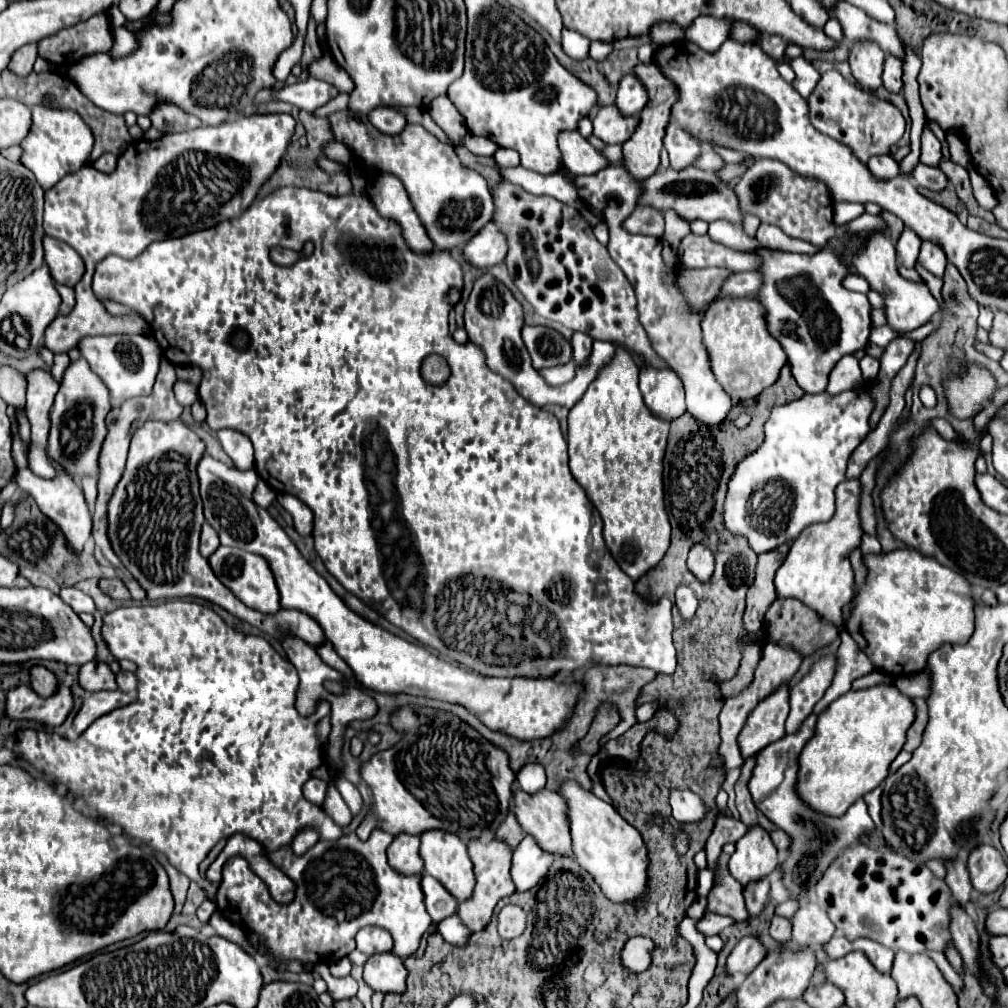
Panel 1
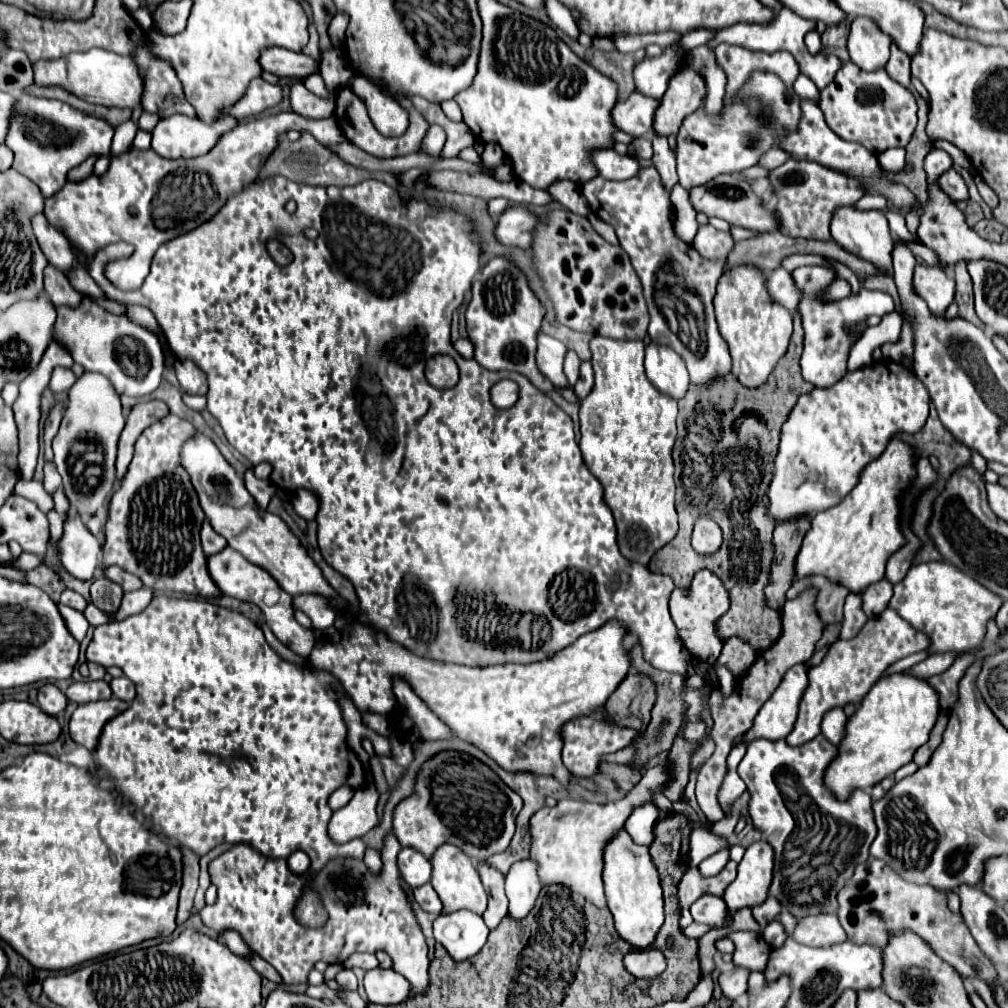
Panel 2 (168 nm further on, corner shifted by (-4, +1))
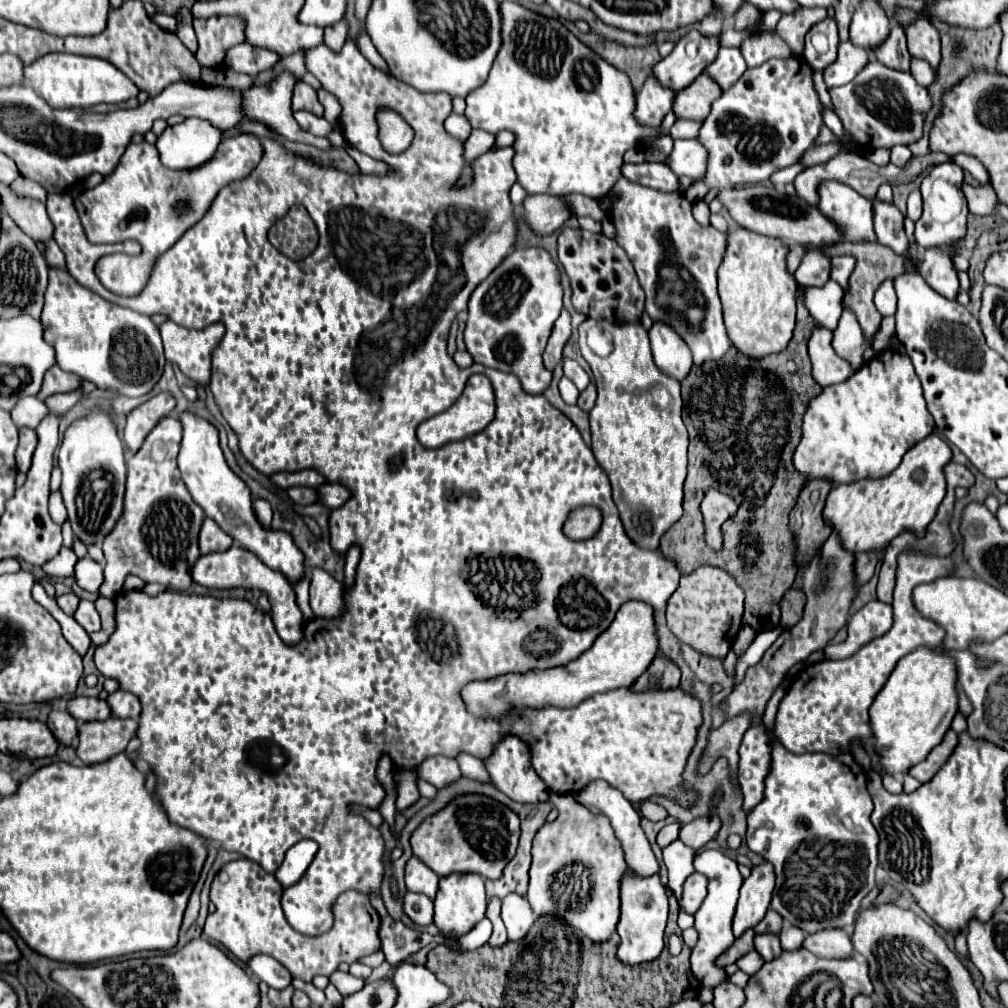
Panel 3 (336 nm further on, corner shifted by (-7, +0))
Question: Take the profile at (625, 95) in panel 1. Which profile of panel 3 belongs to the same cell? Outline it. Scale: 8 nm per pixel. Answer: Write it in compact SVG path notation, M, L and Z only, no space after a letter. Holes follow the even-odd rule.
M692 29L676 43L674 51L656 65L654 75L662 85L668 85L672 91L680 91L718 57L718 49L718 35L706 37Z

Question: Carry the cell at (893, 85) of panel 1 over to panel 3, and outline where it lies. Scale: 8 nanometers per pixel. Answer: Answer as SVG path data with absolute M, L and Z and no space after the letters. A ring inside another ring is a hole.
M894 25L890 35L878 45L872 49L874 51L874 57L892 67L892 69L904 69L904 71L910 71L910 53L906 49L906 37L904 37L904 29L900 25Z

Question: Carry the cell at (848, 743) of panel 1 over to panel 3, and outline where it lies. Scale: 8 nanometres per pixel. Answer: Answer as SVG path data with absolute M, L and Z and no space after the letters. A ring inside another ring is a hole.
M918 647L914 653L904 655L892 675L888 677L882 691L876 695L870 707L870 721L874 729L874 745L880 753L880 765L890 775L902 775L942 743L946 731L952 725L954 715L958 713L958 693L956 693L956 661L944 653L942 647Z

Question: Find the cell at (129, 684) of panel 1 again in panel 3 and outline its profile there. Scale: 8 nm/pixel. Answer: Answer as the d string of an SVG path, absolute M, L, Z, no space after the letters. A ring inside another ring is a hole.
M118 689L116 693L108 695L106 703L108 703L112 715L118 719L138 719L140 717L140 701L126 691Z

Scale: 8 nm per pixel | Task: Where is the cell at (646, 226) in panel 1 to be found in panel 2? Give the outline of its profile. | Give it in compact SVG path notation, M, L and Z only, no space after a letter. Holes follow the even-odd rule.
M653 136L651 160L661 176L661 184L665 186L665 190L671 190L677 184L677 172L675 172L675 154L671 154L671 148L665 136Z

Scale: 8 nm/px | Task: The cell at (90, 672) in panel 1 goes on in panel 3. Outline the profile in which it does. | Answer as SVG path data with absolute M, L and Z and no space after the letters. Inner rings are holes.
M74 697L68 701L68 713L82 723L106 721L110 717L108 703L96 697Z

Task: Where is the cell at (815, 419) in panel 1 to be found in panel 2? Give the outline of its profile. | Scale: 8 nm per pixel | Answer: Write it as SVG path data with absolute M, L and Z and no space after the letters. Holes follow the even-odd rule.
M879 360L885 364L871 364L857 372L845 374L837 384L829 388L815 388L809 394L801 394L793 410L789 412L785 424L781 426L779 452L775 456L773 480L767 488L767 516L775 524L797 520L801 516L813 516L825 508L837 506L849 490L857 484L861 468L875 460L893 434L897 432L917 432L929 416L929 392L901 362Z

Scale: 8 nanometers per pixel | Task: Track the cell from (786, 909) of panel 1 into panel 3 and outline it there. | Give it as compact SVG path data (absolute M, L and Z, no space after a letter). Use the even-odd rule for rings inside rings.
M786 925L782 931L780 931L780 945L784 951L796 951L802 947L806 939L806 933L802 929L796 929L794 925Z

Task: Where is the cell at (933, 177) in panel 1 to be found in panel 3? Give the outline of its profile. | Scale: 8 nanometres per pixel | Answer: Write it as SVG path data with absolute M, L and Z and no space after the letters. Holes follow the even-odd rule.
M990 183L986 185L980 185L980 187L970 187L970 185L964 185L962 187L966 199L968 199L968 209L972 215L992 215L996 213L996 205L998 205L998 197L992 189Z

